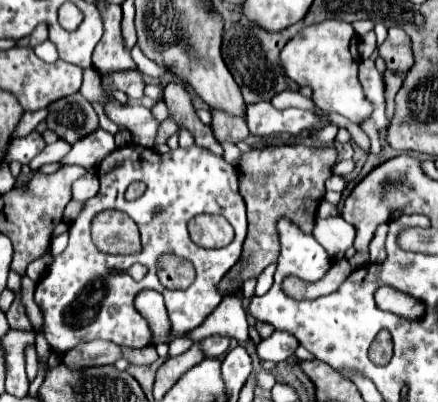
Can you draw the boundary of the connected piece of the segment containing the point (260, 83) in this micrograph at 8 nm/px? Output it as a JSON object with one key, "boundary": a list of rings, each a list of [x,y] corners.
{"boundary":[[[254,23],[246,25],[234,25],[230,29],[224,29],[222,33],[222,57],[242,89],[246,105],[258,103],[258,101],[270,101],[276,93],[290,89],[290,79],[284,75],[280,65],[280,51],[282,47],[292,39],[292,27],[282,31],[266,31]]]}

